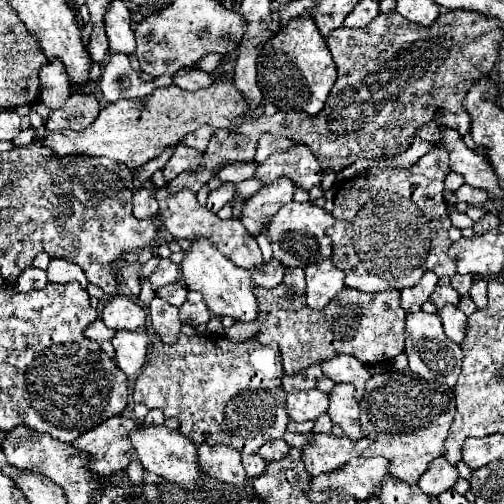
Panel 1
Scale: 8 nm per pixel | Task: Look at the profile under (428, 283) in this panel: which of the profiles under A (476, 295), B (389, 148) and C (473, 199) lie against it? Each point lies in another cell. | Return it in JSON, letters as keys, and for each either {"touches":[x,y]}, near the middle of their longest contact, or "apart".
{"A":"apart","B":"apart","C":"apart"}

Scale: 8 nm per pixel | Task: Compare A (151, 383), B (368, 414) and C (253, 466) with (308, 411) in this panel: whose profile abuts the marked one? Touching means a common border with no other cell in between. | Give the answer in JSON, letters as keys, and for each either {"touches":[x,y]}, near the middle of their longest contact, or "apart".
{"A":{"touches":[285,407]},"B":"apart","C":"apart"}

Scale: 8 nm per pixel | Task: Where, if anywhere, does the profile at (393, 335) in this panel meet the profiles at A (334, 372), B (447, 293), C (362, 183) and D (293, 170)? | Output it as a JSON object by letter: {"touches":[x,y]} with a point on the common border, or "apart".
{"A":{"touches":[347,354]},"B":"apart","C":{"touches":[371,291]},"D":"apart"}

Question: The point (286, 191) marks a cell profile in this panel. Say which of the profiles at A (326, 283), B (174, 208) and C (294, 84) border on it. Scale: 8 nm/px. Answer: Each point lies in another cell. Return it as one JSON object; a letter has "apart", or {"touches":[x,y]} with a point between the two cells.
{"A":"apart","B":{"touches":[244,227]},"C":"apart"}

